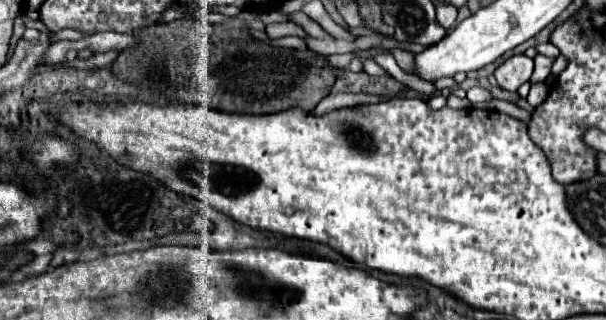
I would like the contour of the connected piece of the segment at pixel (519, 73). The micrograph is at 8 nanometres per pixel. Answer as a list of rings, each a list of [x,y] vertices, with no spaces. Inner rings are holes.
[[[513,55],[495,69],[495,79],[501,89],[515,93],[525,81],[531,79],[533,59],[527,55]]]

